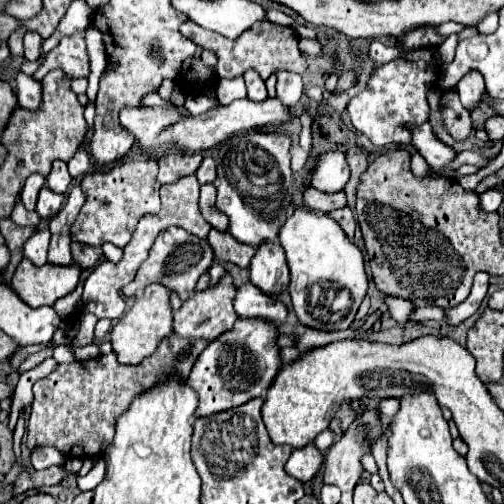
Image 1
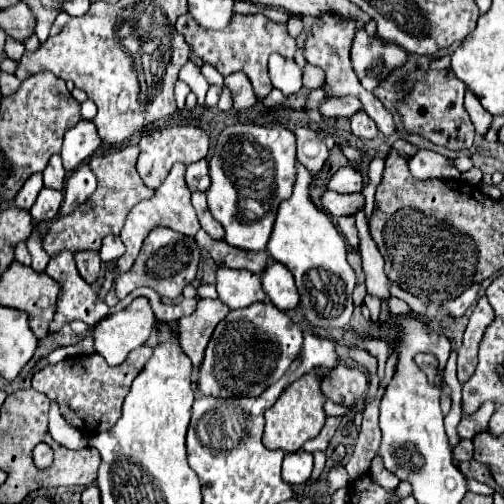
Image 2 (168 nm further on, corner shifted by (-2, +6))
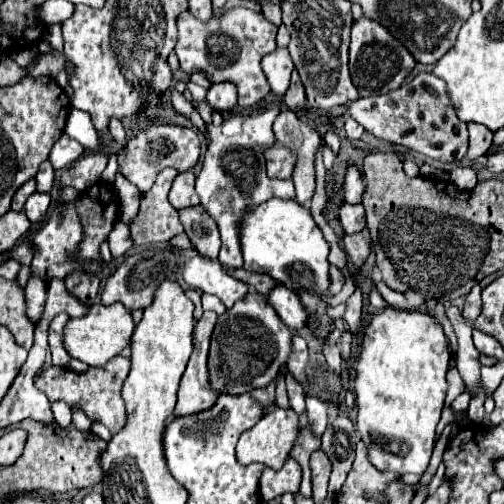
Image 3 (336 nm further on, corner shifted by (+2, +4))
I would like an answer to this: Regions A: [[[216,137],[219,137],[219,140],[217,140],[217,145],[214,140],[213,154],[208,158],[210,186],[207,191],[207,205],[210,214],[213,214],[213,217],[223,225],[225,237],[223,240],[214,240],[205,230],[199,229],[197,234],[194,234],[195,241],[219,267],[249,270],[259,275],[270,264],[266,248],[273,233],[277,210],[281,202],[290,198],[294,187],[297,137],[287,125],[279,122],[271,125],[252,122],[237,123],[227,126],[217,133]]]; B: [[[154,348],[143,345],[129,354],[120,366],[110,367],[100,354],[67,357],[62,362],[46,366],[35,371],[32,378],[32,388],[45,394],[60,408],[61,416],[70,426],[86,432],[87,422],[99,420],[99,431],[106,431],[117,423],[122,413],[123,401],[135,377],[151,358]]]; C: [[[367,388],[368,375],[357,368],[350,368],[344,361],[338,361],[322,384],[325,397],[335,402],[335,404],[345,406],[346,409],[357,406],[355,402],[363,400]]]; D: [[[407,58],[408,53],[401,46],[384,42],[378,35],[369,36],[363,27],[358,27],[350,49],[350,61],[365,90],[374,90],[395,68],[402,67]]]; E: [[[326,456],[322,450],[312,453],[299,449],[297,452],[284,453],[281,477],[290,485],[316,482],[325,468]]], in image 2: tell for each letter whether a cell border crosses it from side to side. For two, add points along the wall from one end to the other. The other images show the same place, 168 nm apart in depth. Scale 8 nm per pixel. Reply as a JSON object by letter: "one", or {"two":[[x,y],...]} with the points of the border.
{"A":{"two":[[223,239],[236,247],[253,251],[265,251]]},"B":"one","C":"one","D":"one","E":{"two":[[313,453],[313,467],[306,482]]}}

